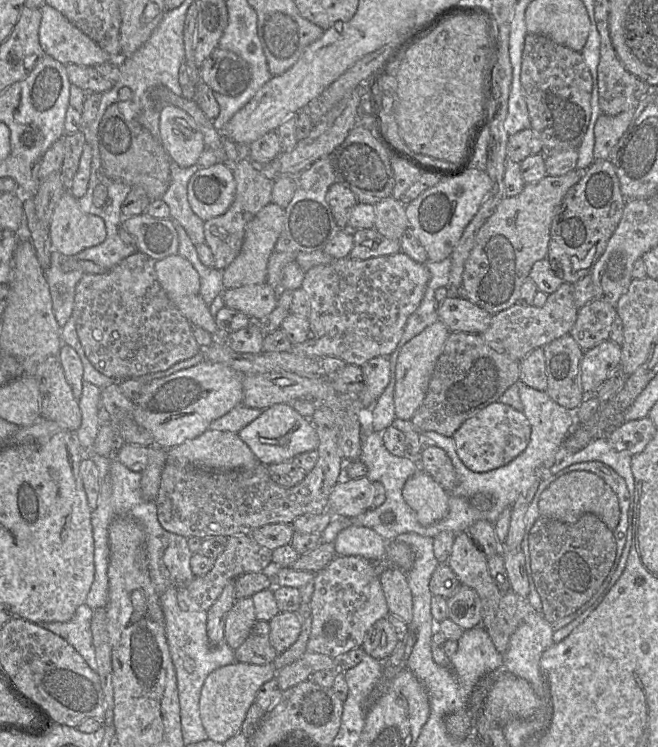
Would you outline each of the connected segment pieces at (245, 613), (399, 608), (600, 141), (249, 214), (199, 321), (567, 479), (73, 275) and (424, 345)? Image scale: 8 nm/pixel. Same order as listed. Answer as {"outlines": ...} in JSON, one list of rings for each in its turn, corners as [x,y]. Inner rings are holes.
{"outlines":[[[[252,598],[236,600],[225,621],[224,641],[235,651],[247,639],[256,621]]],[[[387,568],[379,579],[389,613],[409,625],[413,618],[413,604],[405,572],[399,568]]],[[[628,110],[615,116],[601,113],[595,127],[594,160],[609,159],[609,153],[628,129],[635,110]]],[[[249,158],[239,159],[236,163],[231,163],[230,166],[236,182],[234,201],[224,214],[204,221],[205,243],[213,254],[213,267],[220,271],[228,267],[239,254],[248,222],[271,202],[274,182],[274,179],[266,177]]],[[[175,254],[156,260],[154,269],[157,279],[169,300],[194,327],[201,327],[210,334],[217,331],[214,318],[200,294],[199,275],[183,256]]],[[[573,472],[554,481],[540,496],[541,516],[574,524],[586,513],[595,514],[613,532],[620,517],[619,500],[612,488],[599,476],[590,472]]],[[[52,251],[50,266],[44,271],[52,299],[53,313],[60,327],[63,327],[72,315],[75,289],[84,275],[82,270],[63,272],[61,269],[62,258],[67,257],[57,251]]],[[[438,320],[402,347],[396,364],[396,381],[393,395],[394,411],[397,419],[410,421],[422,404],[434,366],[442,353],[450,333],[447,326]]]]}

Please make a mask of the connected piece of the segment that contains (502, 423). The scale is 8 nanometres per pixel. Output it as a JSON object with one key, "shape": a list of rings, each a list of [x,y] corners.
{"shape":[[[497,401],[468,418],[452,440],[463,465],[473,472],[484,473],[514,460],[527,448],[530,437],[531,427],[524,413]]]}

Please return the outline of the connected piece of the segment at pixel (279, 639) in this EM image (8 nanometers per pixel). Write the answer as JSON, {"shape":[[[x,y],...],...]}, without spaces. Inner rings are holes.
{"shape":[[[279,612],[269,621],[269,627],[269,642],[278,654],[289,649],[301,631],[297,612]]]}

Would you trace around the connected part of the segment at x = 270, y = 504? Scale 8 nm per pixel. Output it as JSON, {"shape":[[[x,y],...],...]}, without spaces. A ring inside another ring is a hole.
{"shape":[[[315,426],[315,429],[319,438],[317,463],[299,484],[291,488],[275,483],[263,464],[258,464],[253,470],[165,465],[155,501],[160,525],[166,531],[185,538],[203,540],[219,535],[250,535],[253,530],[265,525],[291,524],[303,514],[327,511],[330,492],[344,477],[346,462],[339,454],[335,433],[325,426]]]}

